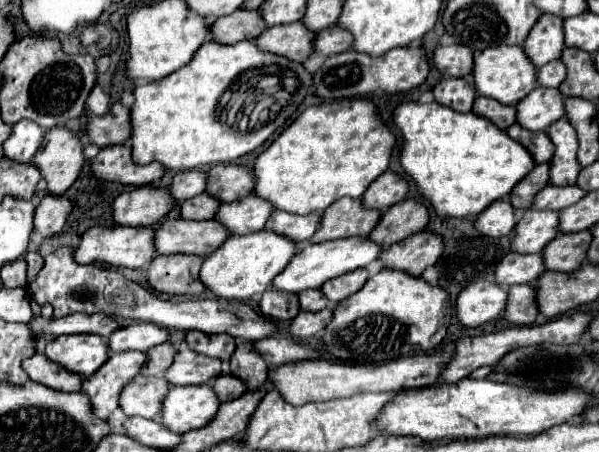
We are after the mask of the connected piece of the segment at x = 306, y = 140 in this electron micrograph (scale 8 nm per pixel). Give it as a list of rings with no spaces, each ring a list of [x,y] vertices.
[[[343,98],[309,106],[287,130],[283,130],[273,140],[273,144],[265,152],[257,156],[253,164],[253,178],[255,178],[253,194],[271,202],[275,210],[283,210],[297,216],[313,212],[321,214],[327,206],[331,206],[335,200],[343,196],[361,198],[367,186],[387,170],[393,144],[395,136],[377,118],[377,110],[369,100]]]

